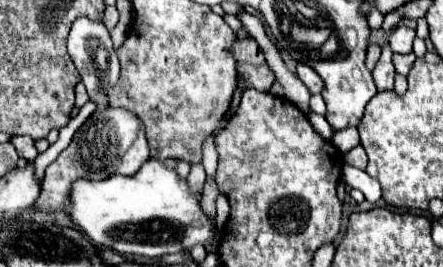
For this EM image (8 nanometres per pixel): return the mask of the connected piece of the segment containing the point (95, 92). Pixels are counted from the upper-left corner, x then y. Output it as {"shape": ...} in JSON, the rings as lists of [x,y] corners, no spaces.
{"shape":[[[81,16],[71,26],[71,32],[69,32],[69,38],[67,38],[67,50],[69,50],[73,64],[77,66],[79,74],[81,74],[81,82],[85,84],[89,98],[93,102],[97,102],[99,108],[105,108],[111,84],[115,84],[117,78],[119,78],[119,60],[115,56],[115,48],[113,48],[109,30],[105,28],[103,22]]]}

